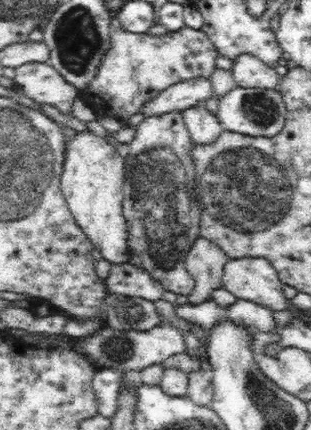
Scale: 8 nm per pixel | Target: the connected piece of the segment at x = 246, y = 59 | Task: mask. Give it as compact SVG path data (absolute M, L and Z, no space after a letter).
M241 54L236 57L231 72L235 83L242 88L275 90L281 79L271 66L251 54Z

